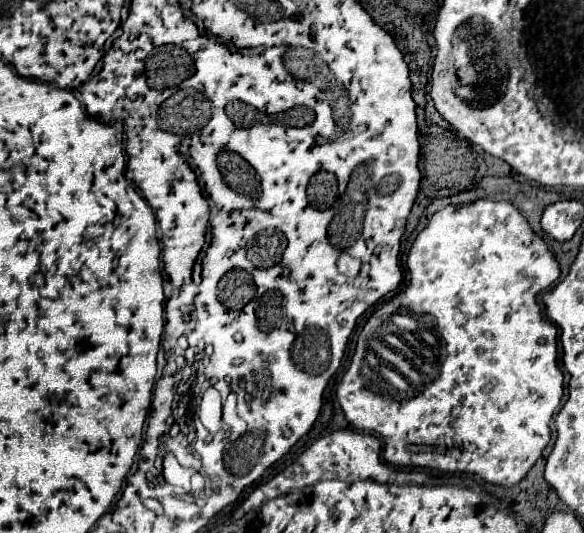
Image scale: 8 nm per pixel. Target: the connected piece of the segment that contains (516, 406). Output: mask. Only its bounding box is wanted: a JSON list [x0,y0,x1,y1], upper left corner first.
[337,199,563,487]

